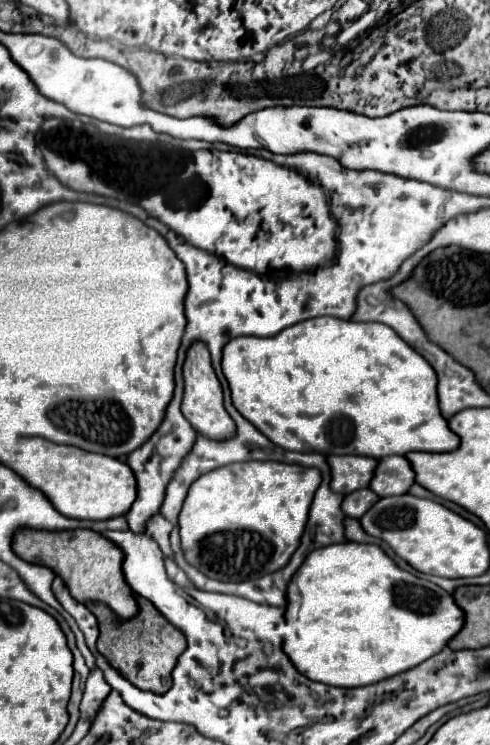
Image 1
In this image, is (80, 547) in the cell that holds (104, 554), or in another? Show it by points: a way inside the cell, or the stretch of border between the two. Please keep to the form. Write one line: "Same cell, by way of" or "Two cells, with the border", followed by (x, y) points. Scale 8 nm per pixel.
Same cell, by way of (92, 548)

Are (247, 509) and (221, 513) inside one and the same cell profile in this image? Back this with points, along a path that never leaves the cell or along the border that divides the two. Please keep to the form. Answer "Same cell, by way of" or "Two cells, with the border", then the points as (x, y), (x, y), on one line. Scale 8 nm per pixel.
Same cell, by way of (234, 515)

